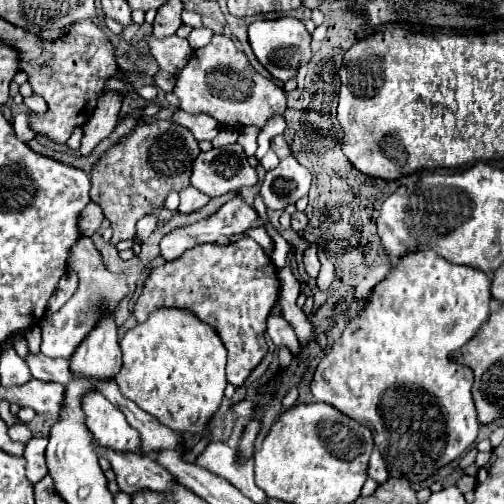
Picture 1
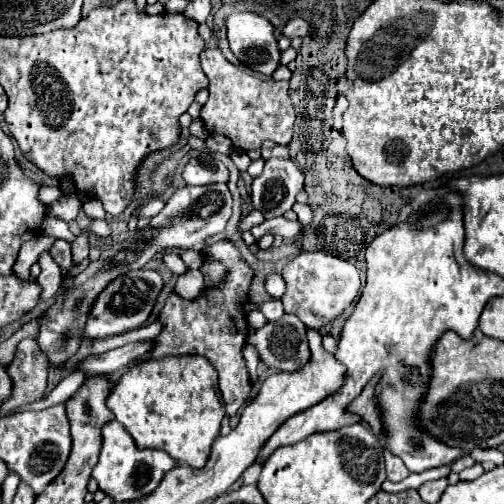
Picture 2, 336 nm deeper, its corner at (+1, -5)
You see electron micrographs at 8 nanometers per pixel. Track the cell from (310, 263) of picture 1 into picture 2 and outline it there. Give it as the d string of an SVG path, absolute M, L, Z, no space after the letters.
M301 252L293 260L289 260L283 268L283 280L287 282L287 292L283 296L285 312L295 314L307 328L321 330L335 318L339 318L345 308L355 300L361 280L359 270L327 252Z

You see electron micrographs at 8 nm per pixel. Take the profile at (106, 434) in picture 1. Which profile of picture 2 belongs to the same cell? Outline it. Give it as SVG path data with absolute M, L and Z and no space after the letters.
M113 420L103 426L101 456L91 476L97 480L99 490L103 490L113 502L133 502L149 496L159 486L163 476L175 466L177 462L163 450L139 450L131 440L131 434L117 420Z

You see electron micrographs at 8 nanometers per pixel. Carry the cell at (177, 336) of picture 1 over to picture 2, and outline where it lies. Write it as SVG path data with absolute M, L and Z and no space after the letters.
M183 356L177 358L177 364L181 366L181 372L177 378L171 376L171 368L161 368L157 362L147 360L139 362L133 368L129 368L129 374L123 374L113 392L107 398L109 410L115 414L115 420L127 428L127 432L133 436L137 448L153 448L153 450L165 450L171 454L173 460L179 464L187 464L191 468L203 468L215 438L219 436L221 420L225 418L225 408L217 392L217 376L215 368L203 360L203 356Z

